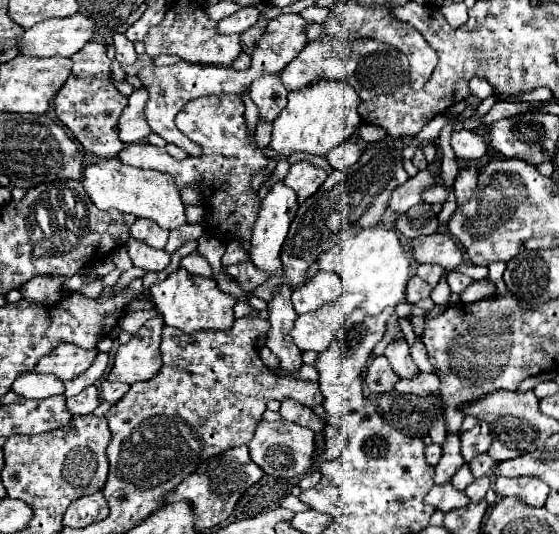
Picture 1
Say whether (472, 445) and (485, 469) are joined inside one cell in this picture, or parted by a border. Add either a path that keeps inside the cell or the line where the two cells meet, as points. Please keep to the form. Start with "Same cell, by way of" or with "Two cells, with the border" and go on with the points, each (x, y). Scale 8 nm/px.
Two cells, with the border (468, 464), (476, 456), (488, 453)

